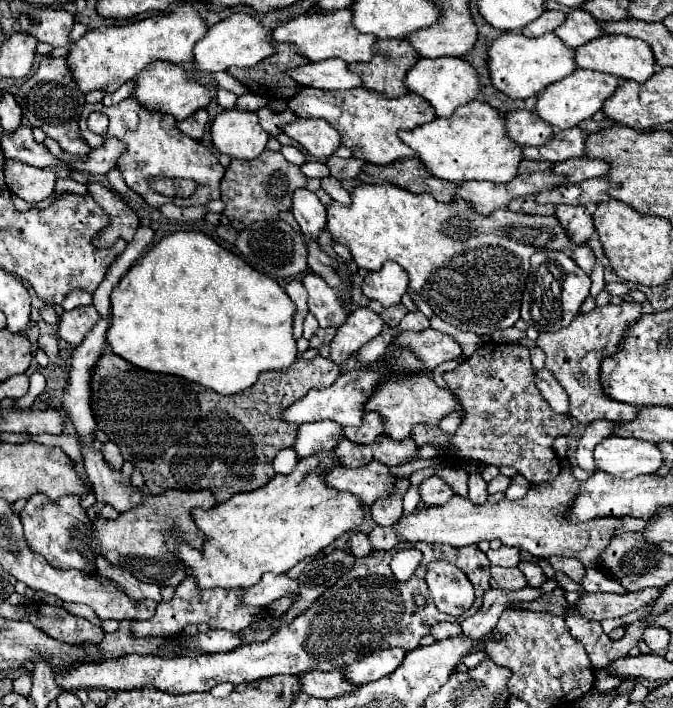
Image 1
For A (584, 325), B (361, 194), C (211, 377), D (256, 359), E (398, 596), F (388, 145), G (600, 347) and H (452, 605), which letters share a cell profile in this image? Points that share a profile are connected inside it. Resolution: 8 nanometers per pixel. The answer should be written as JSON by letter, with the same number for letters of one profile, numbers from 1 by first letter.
{"A":1,"B":2,"C":3,"D":3,"E":4,"F":5,"G":1,"H":6}

